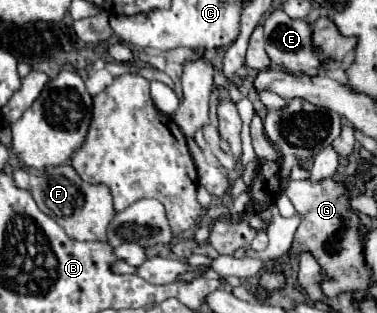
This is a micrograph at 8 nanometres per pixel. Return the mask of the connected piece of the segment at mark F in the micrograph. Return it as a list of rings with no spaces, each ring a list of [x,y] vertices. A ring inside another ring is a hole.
[[[58,165],[42,173],[42,181],[30,189],[40,211],[52,217],[68,237],[76,241],[106,241],[106,227],[116,215],[106,185],[90,185],[78,177],[72,165]]]

